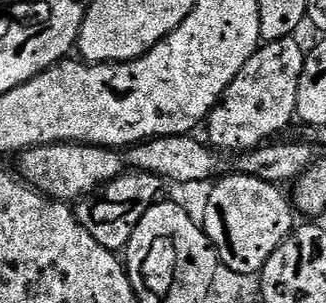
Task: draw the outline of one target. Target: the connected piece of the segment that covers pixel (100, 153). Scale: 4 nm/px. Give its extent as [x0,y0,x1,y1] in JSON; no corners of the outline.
[17,142,124,204]

